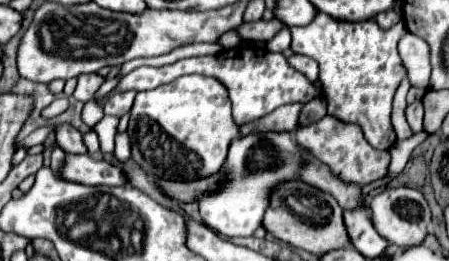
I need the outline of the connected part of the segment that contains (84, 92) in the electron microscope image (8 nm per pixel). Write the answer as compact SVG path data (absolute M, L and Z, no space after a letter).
M90 73L90 75L80 75L78 77L78 87L74 91L74 99L82 101L82 103L88 103L94 99L94 93L98 91L98 87L104 83L104 79L96 73Z

